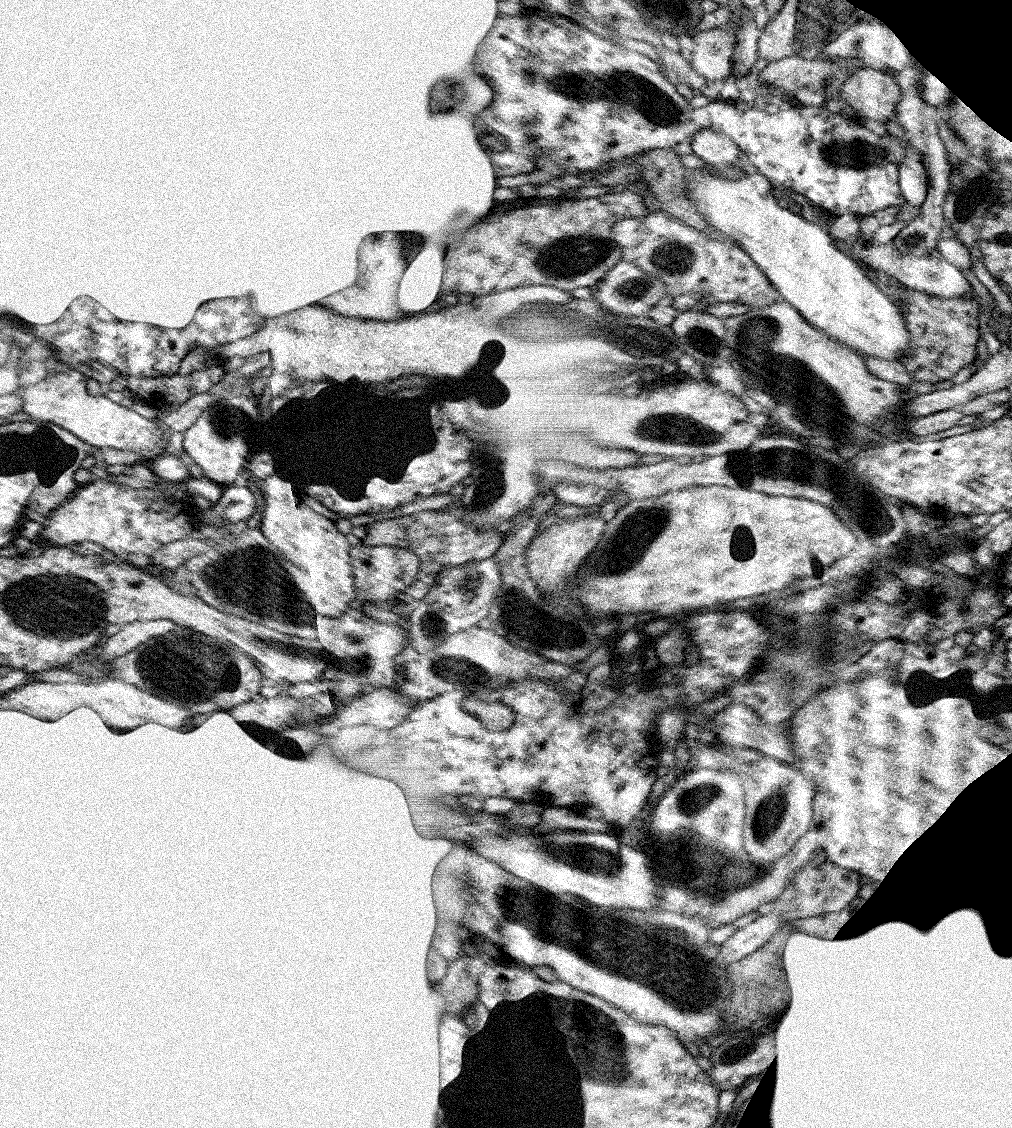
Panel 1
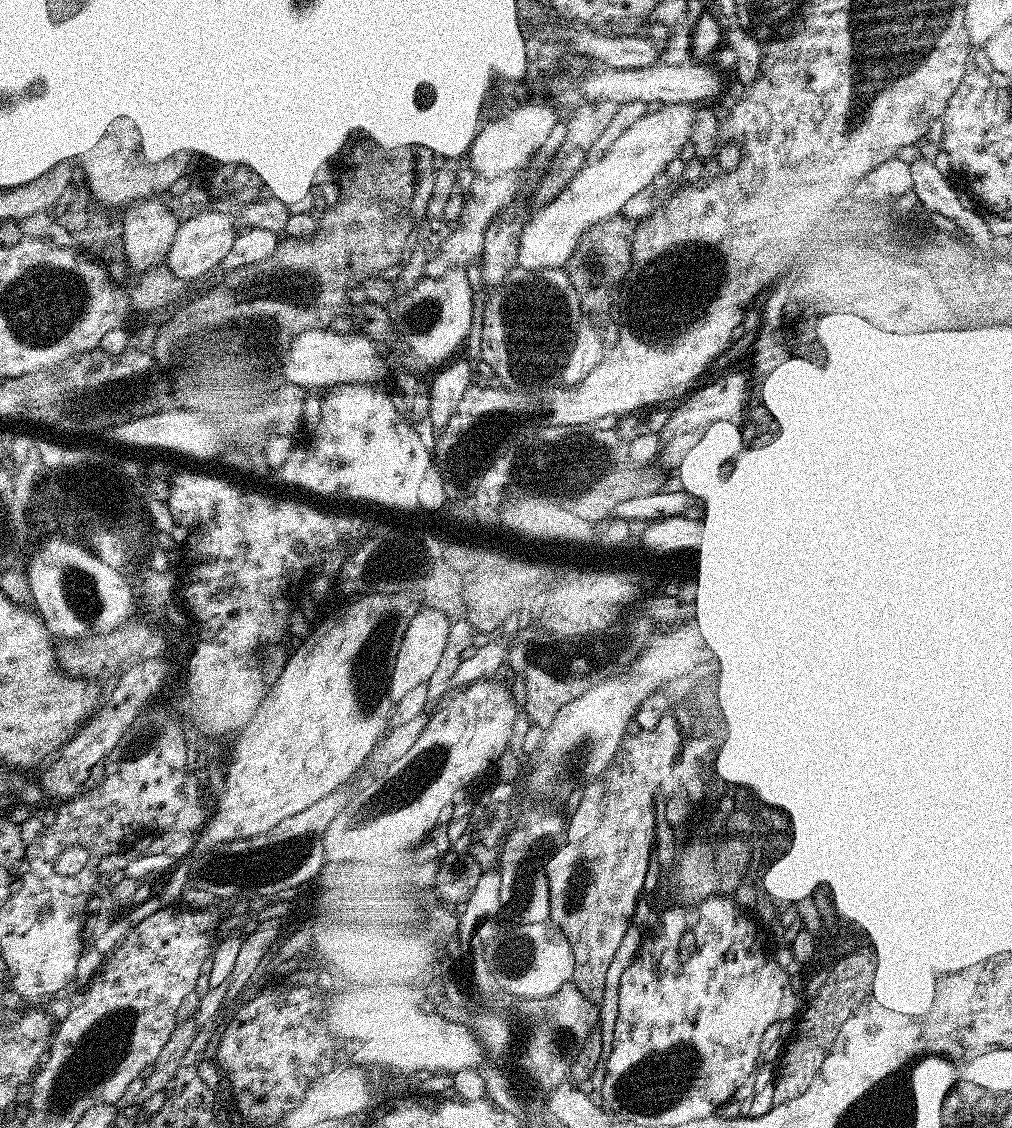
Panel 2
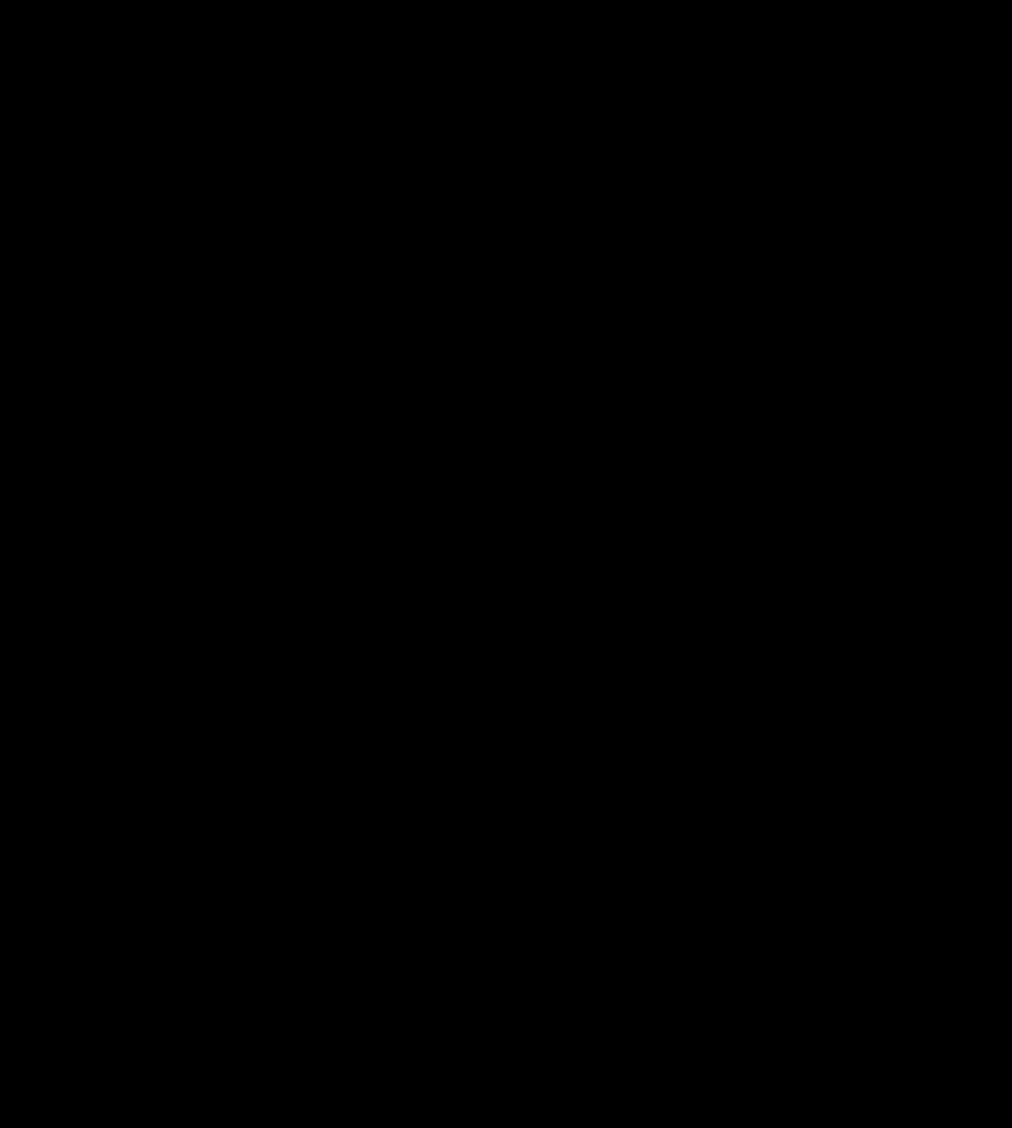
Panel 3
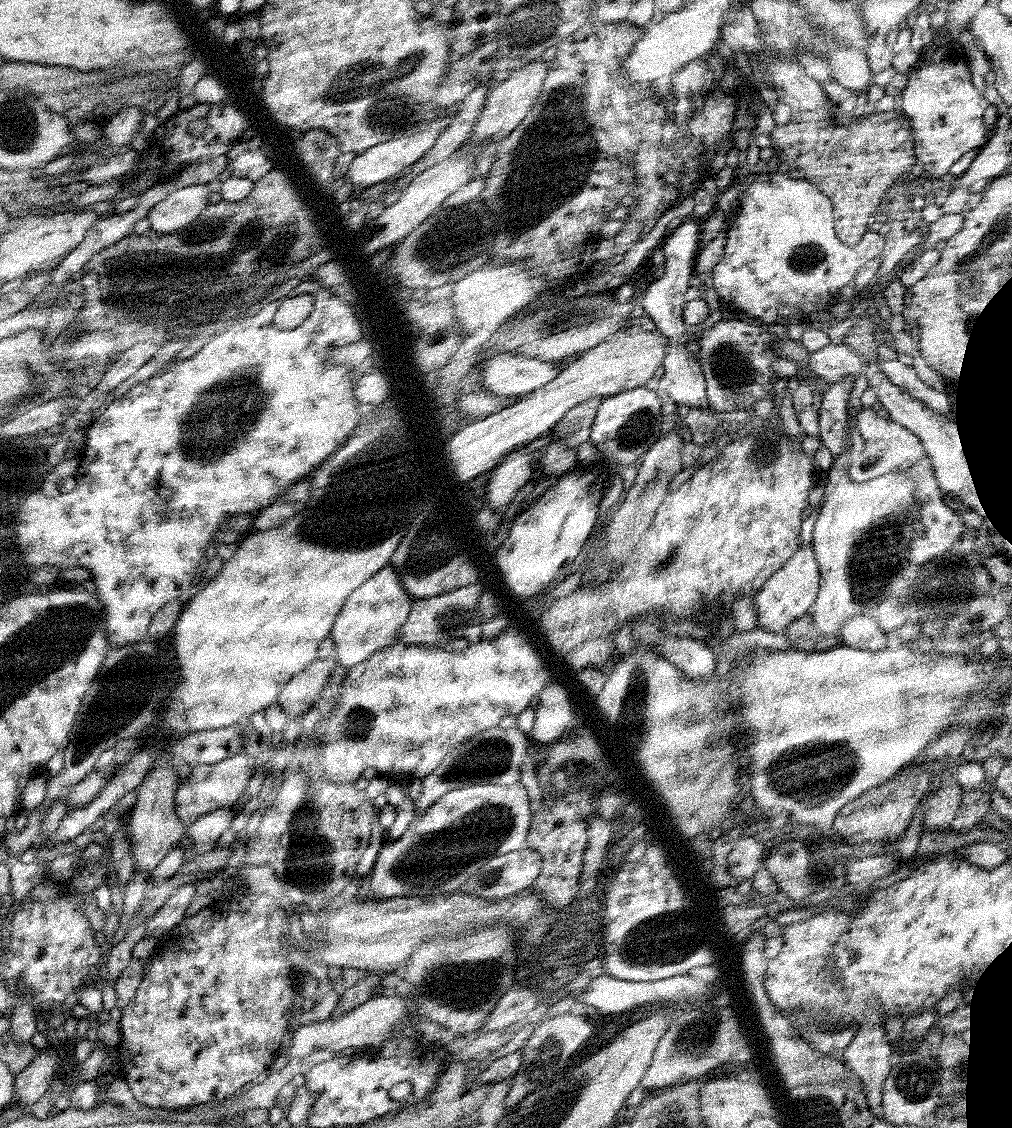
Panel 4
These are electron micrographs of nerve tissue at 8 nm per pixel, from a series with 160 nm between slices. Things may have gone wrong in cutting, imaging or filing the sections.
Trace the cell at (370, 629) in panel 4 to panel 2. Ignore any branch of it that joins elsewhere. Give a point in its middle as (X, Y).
(422, 650)

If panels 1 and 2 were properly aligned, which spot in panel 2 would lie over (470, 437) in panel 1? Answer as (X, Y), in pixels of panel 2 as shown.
(546, 646)

